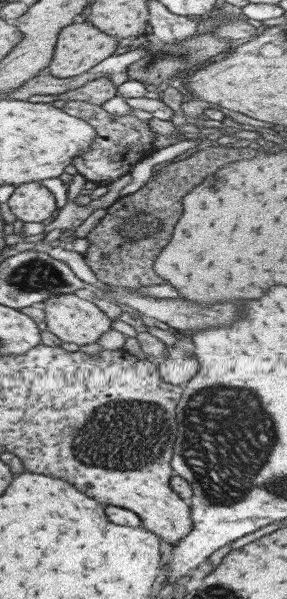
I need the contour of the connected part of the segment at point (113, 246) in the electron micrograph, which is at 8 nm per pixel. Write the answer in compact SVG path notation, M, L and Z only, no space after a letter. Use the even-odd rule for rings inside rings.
M205 147L183 160L165 162L165 165L153 172L155 180L145 183L134 193L119 196L105 209L105 216L85 237L89 242L89 247L83 253L85 264L96 279L106 285L134 288L165 283L165 279L152 271L152 264L161 247L165 247L171 237L171 229L181 213L183 195L199 185L207 175L215 173L219 167L251 157L255 157L255 153L247 147Z

